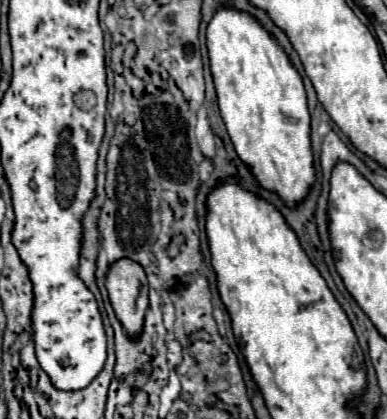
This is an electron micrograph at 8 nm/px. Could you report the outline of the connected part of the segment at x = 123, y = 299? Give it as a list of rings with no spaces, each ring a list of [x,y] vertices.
[[[121,258],[121,260],[113,262],[107,270],[105,286],[109,290],[111,306],[119,318],[119,322],[123,324],[123,328],[127,332],[131,332],[131,336],[139,336],[139,328],[143,328],[143,316],[145,316],[145,310],[149,304],[149,300],[147,300],[147,276],[145,276],[141,264],[137,264],[131,258]]]

